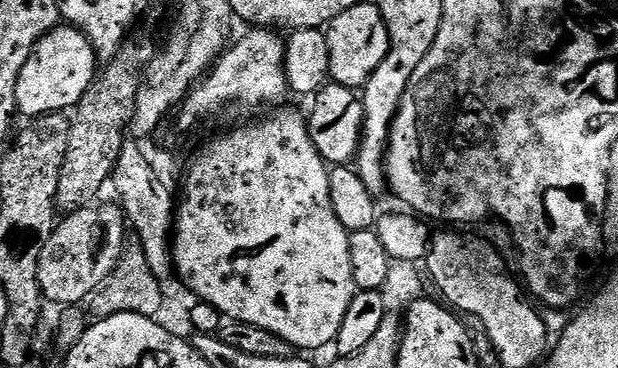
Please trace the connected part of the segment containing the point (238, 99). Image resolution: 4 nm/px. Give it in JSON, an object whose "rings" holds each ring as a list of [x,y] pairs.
{"rings":[[[251,27],[239,42],[228,44],[209,72],[192,88],[178,110],[179,121],[185,128],[191,129],[198,121],[207,121],[218,115],[230,105],[244,105],[255,109],[258,105],[280,104],[283,96],[288,96],[287,76],[283,60],[285,59],[285,41],[278,37],[271,27]]]}

